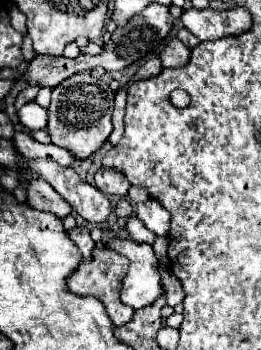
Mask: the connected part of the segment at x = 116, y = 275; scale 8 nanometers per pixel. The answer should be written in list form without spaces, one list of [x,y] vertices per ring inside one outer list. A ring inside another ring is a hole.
[[[95,248],[93,250],[93,260],[91,262],[81,262],[81,266],[69,274],[67,278],[67,286],[73,294],[79,294],[79,296],[93,296],[97,300],[103,302],[113,326],[123,326],[127,324],[135,310],[131,310],[131,306],[123,304],[119,300],[119,292],[121,292],[121,282],[123,282],[123,276],[127,274],[127,258],[123,258],[119,252],[111,250],[111,248]]]

